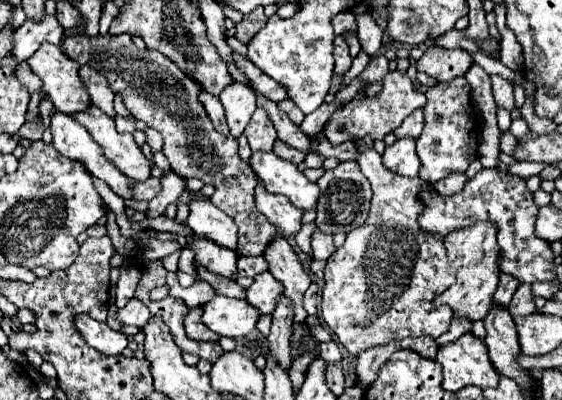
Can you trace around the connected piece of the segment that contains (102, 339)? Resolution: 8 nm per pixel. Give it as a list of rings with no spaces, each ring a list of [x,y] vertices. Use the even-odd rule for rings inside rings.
[[[86,314],[80,316],[80,334],[82,334],[82,338],[86,338],[86,342],[92,348],[96,348],[108,356],[120,354],[128,346],[128,340],[122,332],[116,332],[108,324],[92,320]]]

